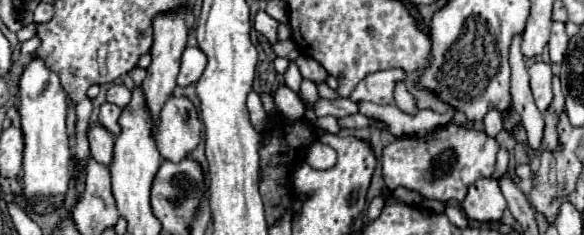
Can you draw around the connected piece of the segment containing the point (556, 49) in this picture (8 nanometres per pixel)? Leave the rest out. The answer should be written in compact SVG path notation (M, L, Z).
M552 23L552 37L548 47L550 47L552 63L562 63L566 47L568 47L568 35L564 31L564 23Z

